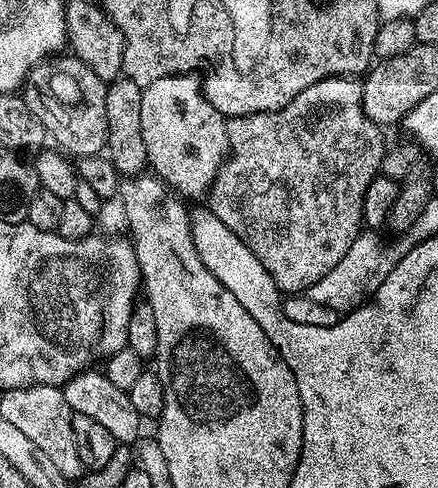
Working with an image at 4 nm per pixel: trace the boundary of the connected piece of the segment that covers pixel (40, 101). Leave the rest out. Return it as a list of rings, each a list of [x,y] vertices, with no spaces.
[[[59,54],[40,62],[27,75],[21,95],[25,106],[41,122],[48,137],[68,157],[98,156],[107,147],[109,122],[105,118],[107,84],[85,62],[70,54]]]

